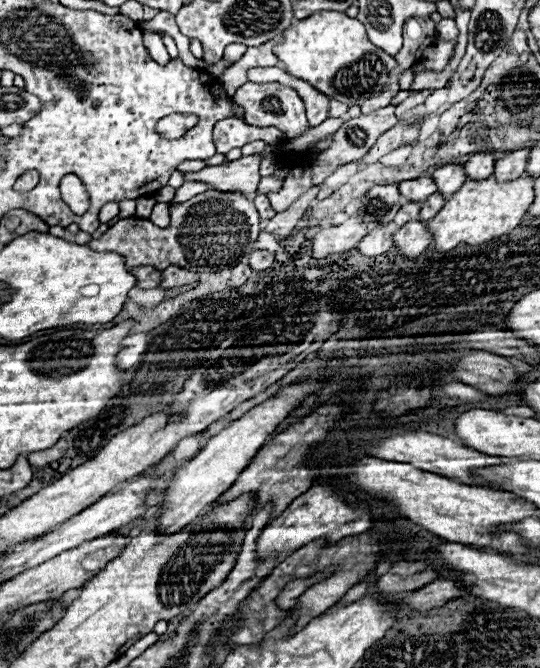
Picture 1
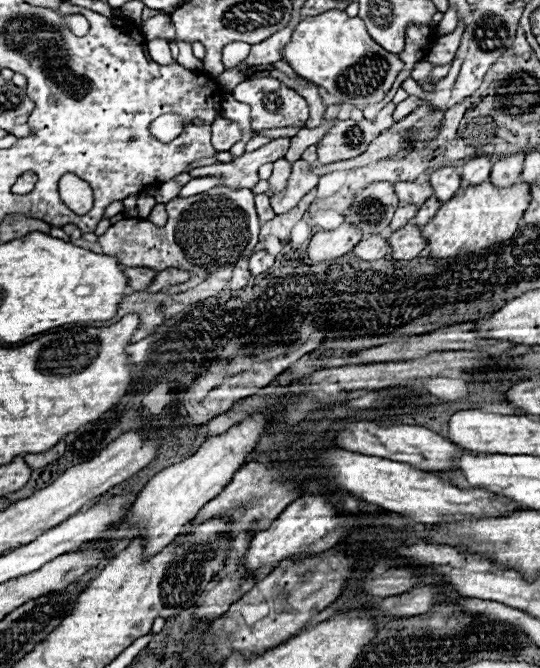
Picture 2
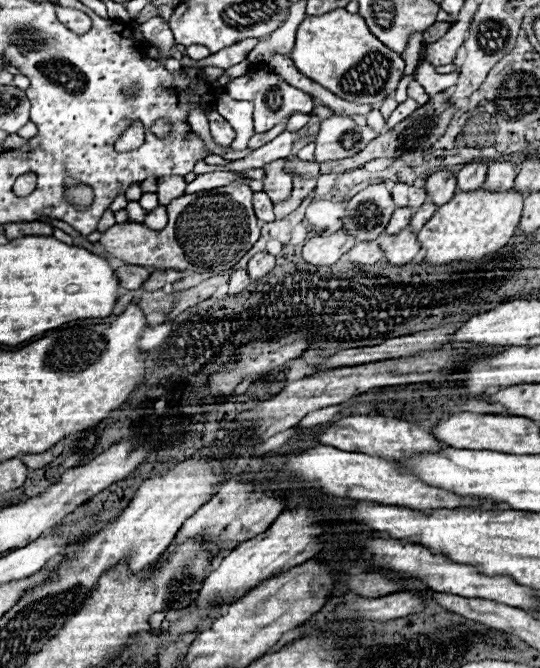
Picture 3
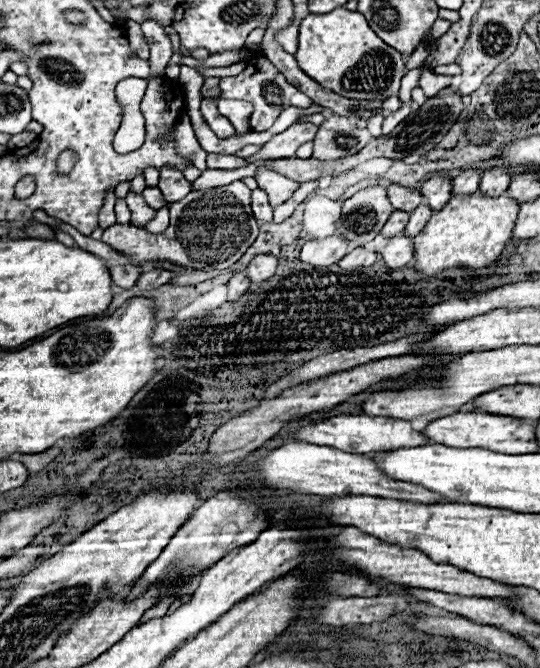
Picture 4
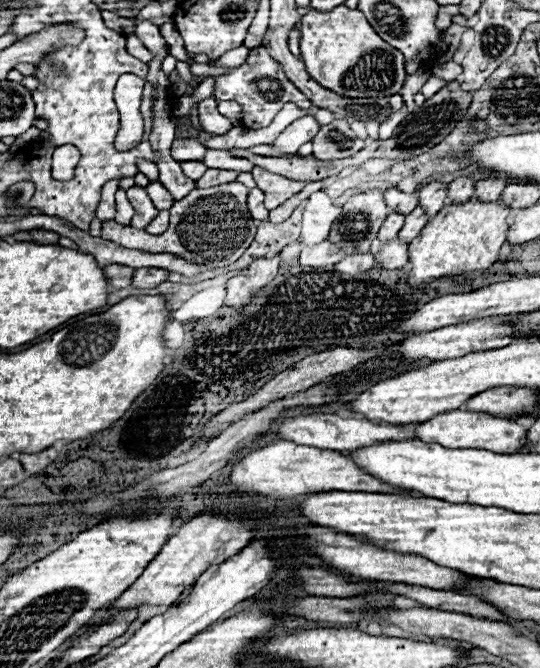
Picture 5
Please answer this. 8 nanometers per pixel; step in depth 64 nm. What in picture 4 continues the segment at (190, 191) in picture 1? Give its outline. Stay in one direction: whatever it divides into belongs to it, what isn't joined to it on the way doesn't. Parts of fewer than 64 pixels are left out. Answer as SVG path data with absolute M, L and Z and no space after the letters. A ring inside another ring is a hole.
M256 164L236 168L236 170L214 170L214 168L210 168L210 170L204 170L198 180L192 182L192 190L208 190L208 188L218 188L218 186L228 186L230 182L242 180L248 176L254 178L256 170L258 170Z

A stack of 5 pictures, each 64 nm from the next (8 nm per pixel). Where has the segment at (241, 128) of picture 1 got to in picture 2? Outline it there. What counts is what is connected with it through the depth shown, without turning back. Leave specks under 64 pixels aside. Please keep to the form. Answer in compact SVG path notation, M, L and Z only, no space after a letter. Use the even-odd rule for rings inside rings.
M226 118L214 120L214 124L212 124L212 146L218 152L228 152L236 142L240 142L240 138L242 138L242 130L236 122L226 120ZM270 128L270 130L264 130L262 136L276 140L276 138L292 138L296 132L298 132L298 128Z

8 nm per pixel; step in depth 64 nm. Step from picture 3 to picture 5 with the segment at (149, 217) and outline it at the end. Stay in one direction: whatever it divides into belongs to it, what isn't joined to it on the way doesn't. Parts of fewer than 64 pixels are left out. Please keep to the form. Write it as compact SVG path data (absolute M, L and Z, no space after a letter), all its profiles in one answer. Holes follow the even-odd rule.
M162 210L162 212L160 212L160 214L146 226L146 232L162 234L166 228L168 228L168 210Z

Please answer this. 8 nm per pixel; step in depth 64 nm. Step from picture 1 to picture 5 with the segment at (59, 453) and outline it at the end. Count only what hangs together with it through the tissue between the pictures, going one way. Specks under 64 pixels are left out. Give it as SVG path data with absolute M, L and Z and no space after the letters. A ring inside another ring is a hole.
M46 448L44 452L38 452L38 454L20 454L20 462L22 462L24 470L32 476L32 474L40 472L42 468L46 468L56 456L58 456L58 452L54 448Z

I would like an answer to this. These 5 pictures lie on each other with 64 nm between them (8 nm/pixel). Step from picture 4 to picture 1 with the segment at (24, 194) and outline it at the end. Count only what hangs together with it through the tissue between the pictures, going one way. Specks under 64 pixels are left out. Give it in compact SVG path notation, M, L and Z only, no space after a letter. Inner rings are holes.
M28 170L28 172L24 172L24 174L16 180L14 188L16 188L18 192L28 192L28 190L32 190L32 188L38 184L38 180L40 180L40 174L38 174L36 170Z

